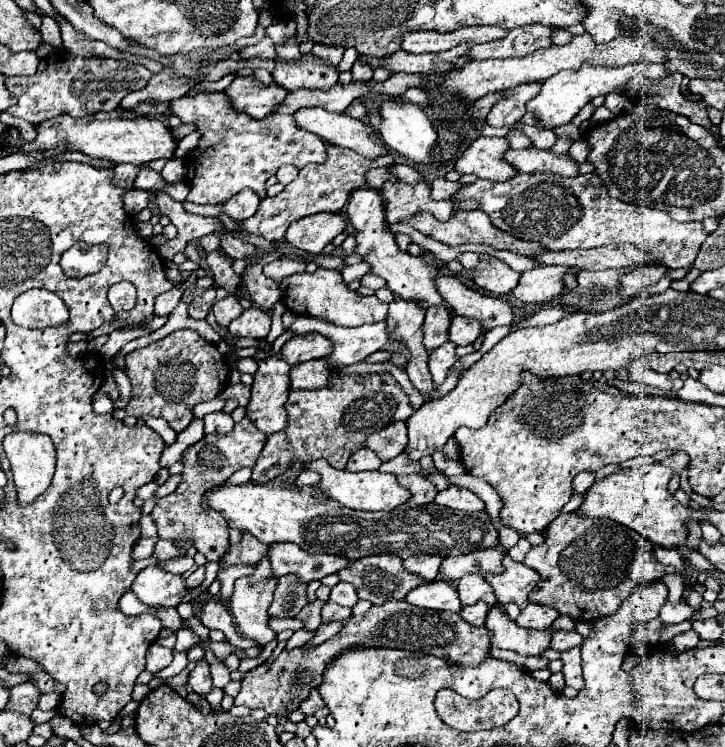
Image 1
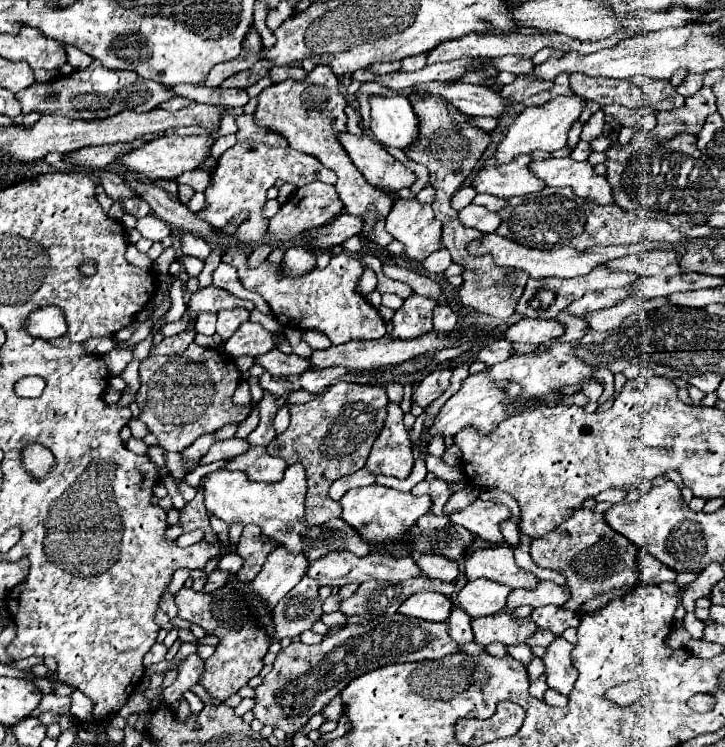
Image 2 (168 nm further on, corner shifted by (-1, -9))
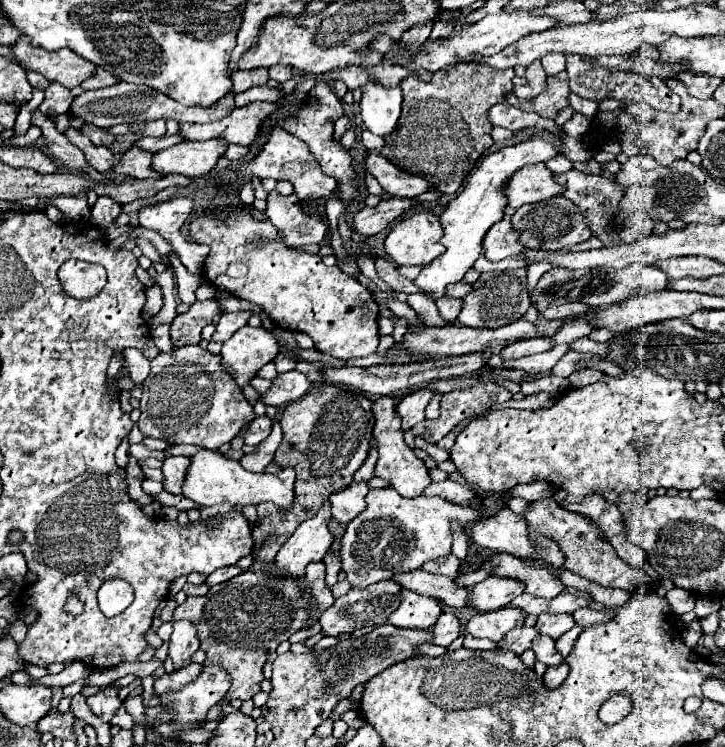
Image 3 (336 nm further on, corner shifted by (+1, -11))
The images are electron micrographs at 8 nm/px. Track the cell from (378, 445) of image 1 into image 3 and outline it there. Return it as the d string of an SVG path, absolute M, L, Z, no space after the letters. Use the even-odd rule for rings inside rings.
M383 396L383 398L375 400L373 414L375 414L373 436L377 440L377 452L379 452L379 460L375 464L375 476L387 480L401 496L407 496L407 498L419 496L421 490L427 484L431 484L431 478L427 474L425 464L411 452L411 448L403 440L403 432L401 432L403 428L401 428L401 420L397 416L397 410L395 410L395 400L391 396Z

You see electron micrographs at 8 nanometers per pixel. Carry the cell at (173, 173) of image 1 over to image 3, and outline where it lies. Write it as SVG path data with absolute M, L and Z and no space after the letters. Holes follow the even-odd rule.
M171 252L169 256L169 264L171 264L173 270L175 270L177 296L179 296L181 302L193 304L193 300L195 300L195 290L197 290L197 286L201 284L201 278L188 273L175 252Z

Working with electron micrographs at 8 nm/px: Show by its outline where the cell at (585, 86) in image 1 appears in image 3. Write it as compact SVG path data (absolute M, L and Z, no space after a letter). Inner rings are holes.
M535 134L519 144L501 148L493 154L487 154L481 164L475 168L475 172L469 176L463 192L457 194L457 198L447 206L447 210L441 214L441 224L445 230L445 236L441 238L441 244L447 248L441 258L435 258L429 266L421 270L421 274L415 278L415 284L425 292L433 292L435 296L441 296L445 292L447 284L459 282L467 270L473 266L473 262L483 254L483 236L487 228L491 228L497 220L503 218L503 208L507 206L505 196L501 194L501 186L505 180L517 172L517 168L523 168L525 164L535 164L535 162L547 162L557 156L557 150L553 142L547 142L541 134Z

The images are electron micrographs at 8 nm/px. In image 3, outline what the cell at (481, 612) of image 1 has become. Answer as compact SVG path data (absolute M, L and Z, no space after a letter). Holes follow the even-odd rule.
M441 614L431 630L435 634L435 644L449 646L455 638L461 636L461 622L455 614Z

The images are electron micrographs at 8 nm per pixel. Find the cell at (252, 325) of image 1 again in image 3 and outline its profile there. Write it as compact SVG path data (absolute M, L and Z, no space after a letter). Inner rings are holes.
M243 326L233 338L223 342L223 364L233 374L235 382L243 388L255 376L255 372L271 362L279 352L279 344L265 328Z

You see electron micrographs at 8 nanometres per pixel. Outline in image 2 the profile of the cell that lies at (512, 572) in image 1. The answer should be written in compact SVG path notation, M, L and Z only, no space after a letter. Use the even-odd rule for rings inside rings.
M539 582L539 586L535 590L513 590L511 596L507 598L507 612L529 604L533 608L539 606L547 606L547 604L555 604L555 606L563 606L569 600L571 592L563 586L557 586L553 582Z

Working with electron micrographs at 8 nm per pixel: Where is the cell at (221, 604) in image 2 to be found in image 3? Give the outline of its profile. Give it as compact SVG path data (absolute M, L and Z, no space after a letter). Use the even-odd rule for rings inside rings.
M243 572L235 576L233 580L209 588L205 596L187 596L187 600L175 608L173 620L189 620L197 628L197 636L201 642L201 650L207 652L207 658L203 666L219 666L231 676L231 688L227 692L227 700L239 698L239 700L249 700L253 698L261 686L259 682L263 680L263 664L269 658L269 654L275 652L275 648L283 642L289 640L289 636L301 628L305 628L305 622L309 618L309 602L305 600L305 592L301 592L299 582L293 580L281 580L275 578L267 572Z

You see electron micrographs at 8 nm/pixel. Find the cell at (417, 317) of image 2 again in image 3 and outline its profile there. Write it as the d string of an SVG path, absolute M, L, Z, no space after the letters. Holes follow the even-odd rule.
M457 282L457 284L451 284L451 286L445 290L445 296L451 296L451 298L463 298L469 290L471 290L471 284Z

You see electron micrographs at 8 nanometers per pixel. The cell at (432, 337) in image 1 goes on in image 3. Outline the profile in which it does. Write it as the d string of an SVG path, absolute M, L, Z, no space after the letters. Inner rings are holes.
M437 298L435 304L439 308L439 316L445 322L455 322L457 320L457 316L461 312L461 300L455 300L455 298Z

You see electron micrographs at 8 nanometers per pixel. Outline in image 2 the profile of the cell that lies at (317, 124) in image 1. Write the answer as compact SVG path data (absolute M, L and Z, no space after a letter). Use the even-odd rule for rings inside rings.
M341 134L339 142L369 184L393 192L411 188L415 184L417 176L367 134Z

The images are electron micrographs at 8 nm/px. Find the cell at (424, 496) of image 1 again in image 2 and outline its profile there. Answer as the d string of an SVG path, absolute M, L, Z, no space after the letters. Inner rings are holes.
M437 478L431 480L431 482L427 482L427 480L419 482L411 492L413 492L415 496L429 494L429 496L433 498L433 514L437 514L437 516L443 512L443 506L447 504L449 496L453 494L453 492L451 492L451 484L445 482L445 480L437 480Z

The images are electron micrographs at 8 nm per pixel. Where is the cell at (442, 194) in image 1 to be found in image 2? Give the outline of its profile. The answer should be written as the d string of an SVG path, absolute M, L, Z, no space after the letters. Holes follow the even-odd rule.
M469 204L463 210L459 210L459 220L465 226L477 228L483 234L493 234L499 228L499 222L501 222L501 218L497 214L489 212L483 206L475 206L475 204Z

